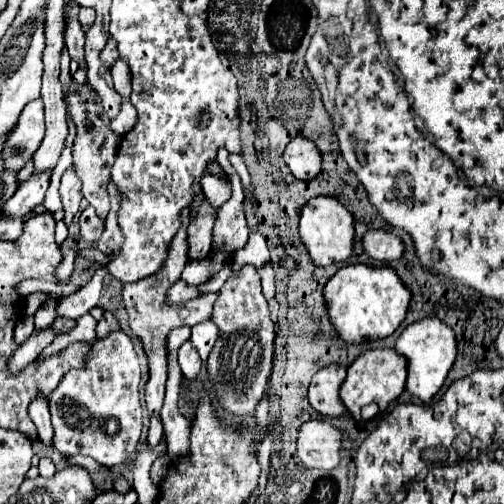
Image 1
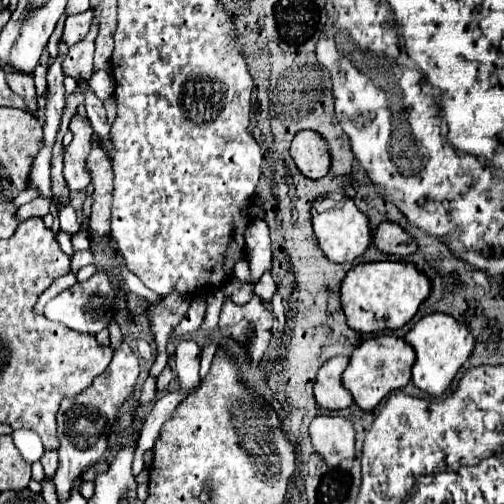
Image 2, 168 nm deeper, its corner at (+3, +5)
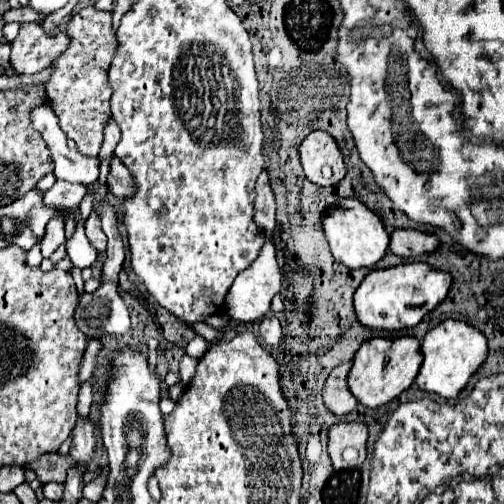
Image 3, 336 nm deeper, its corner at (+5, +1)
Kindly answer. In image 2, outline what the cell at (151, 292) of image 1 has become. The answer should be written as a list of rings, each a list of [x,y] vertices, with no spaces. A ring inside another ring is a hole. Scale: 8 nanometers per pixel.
[[[172,293],[164,299],[162,305],[156,305],[150,309],[150,321],[152,321],[152,329],[156,335],[156,343],[158,343],[158,359],[152,365],[150,375],[158,377],[162,373],[162,369],[168,363],[168,355],[166,355],[166,341],[168,341],[168,333],[172,331],[172,323],[180,323],[186,309],[190,305],[190,297],[182,297],[178,293]]]

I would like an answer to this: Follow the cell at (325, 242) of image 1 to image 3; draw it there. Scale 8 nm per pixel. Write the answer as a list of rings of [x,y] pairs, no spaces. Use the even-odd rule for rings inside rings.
[[[358,199],[338,201],[336,207],[330,209],[322,219],[322,229],[326,233],[334,259],[350,269],[372,267],[374,263],[378,263],[386,253],[390,241],[380,217],[374,211],[370,211],[366,205],[362,205]]]

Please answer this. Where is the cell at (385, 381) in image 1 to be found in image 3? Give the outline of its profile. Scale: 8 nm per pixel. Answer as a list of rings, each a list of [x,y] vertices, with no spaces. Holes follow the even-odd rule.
[[[398,337],[398,339],[368,339],[356,351],[352,369],[348,373],[348,387],[358,397],[358,401],[370,409],[382,407],[404,389],[408,389],[420,369],[420,341],[416,337]]]

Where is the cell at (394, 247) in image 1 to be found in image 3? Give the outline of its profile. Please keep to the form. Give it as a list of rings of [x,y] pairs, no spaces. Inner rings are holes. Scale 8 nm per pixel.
[[[394,229],[390,233],[388,251],[398,257],[416,257],[438,247],[438,237],[430,233],[420,233],[416,229]]]

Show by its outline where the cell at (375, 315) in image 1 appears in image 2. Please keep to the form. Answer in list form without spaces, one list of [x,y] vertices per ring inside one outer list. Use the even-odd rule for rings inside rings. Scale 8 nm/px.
[[[380,261],[362,263],[348,271],[342,281],[340,301],[348,325],[358,333],[376,333],[382,329],[400,329],[418,311],[418,307],[428,299],[432,291],[430,279],[418,271],[412,263],[400,261]]]

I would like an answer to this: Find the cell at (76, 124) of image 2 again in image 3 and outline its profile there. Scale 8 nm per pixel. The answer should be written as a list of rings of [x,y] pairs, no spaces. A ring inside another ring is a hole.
[[[86,7],[70,17],[64,25],[72,33],[72,45],[52,63],[54,73],[46,85],[46,93],[54,103],[54,113],[60,119],[62,131],[68,139],[76,141],[78,153],[86,157],[98,157],[102,147],[102,131],[110,117],[110,95],[108,85],[108,67],[112,53],[116,51],[116,33],[112,29],[112,13]]]

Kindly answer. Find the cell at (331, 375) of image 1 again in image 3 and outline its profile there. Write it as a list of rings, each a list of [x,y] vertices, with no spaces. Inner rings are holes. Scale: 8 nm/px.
[[[340,363],[332,369],[330,377],[326,379],[326,385],[322,389],[322,397],[324,397],[324,405],[334,413],[334,415],[346,415],[350,413],[358,401],[356,397],[350,393],[348,383],[346,383],[346,375],[350,371],[352,363]]]

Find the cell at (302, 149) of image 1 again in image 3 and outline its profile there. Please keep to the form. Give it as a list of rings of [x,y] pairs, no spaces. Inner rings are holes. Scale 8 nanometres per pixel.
[[[312,131],[298,147],[300,163],[308,181],[316,185],[334,185],[338,183],[346,169],[342,163],[342,153],[332,135],[326,131]],[[328,165],[332,169],[332,177],[322,175],[322,167]]]

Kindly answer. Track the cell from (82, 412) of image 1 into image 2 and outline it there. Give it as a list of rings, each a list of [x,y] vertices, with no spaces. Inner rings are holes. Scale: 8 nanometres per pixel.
[[[122,343],[114,351],[114,359],[106,367],[106,373],[98,375],[94,379],[94,383],[88,389],[84,389],[80,395],[76,395],[74,399],[62,401],[60,411],[58,411],[60,467],[54,477],[58,501],[66,501],[66,497],[70,497],[72,483],[76,479],[80,479],[82,471],[88,465],[96,463],[102,457],[102,453],[106,451],[106,439],[108,439],[110,427],[116,421],[116,409],[120,409],[132,397],[132,387],[136,383],[138,371],[140,371],[140,365],[138,365],[136,355],[130,351],[130,347],[126,343]]]

